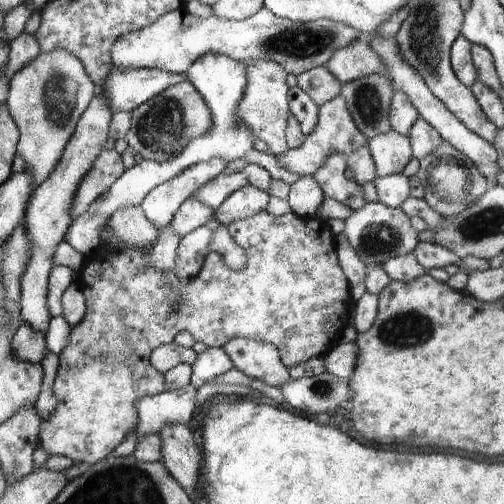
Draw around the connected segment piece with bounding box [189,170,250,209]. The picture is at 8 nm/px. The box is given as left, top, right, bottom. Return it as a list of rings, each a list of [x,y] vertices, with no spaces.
[[[244,170],[230,173],[218,174],[200,188],[196,188],[189,198],[201,201],[205,206],[217,209],[230,194],[250,185]]]

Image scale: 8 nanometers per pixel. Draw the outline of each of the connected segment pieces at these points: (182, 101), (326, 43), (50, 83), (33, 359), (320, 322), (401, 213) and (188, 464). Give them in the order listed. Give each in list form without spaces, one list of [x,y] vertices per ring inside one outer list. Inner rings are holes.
[[[189,80],[166,88],[160,95],[141,104],[131,112],[130,129],[125,136],[128,146],[143,160],[164,162],[180,155],[195,139],[205,136],[213,128],[213,113],[205,97]]]
[[[186,6],[161,16],[154,24],[124,33],[112,46],[113,68],[148,68],[166,70],[174,74],[187,74],[189,69],[204,55],[224,54],[232,60],[246,64],[249,60],[274,60],[284,72],[301,75],[312,68],[324,67],[334,52],[348,48],[363,38],[362,32],[348,24],[334,20],[298,22],[279,17],[265,6],[256,15],[242,21],[221,19],[216,15],[198,18],[186,10]]]
[[[66,48],[40,53],[10,80],[12,84],[6,108],[9,108],[10,116],[20,129],[18,156],[22,156],[27,168],[34,172],[37,184],[42,184],[60,162],[81,116],[88,110],[98,88],[85,71],[81,59]]]
[[[21,322],[13,334],[10,352],[13,352],[16,360],[28,362],[28,364],[41,364],[48,354],[45,334],[40,334],[40,332],[30,328],[28,324]]]
[[[264,211],[234,222],[246,222],[246,226],[238,226],[238,230],[236,226],[230,226],[230,232],[232,240],[247,252],[248,266],[240,272],[232,272],[218,252],[211,252],[198,274],[186,284],[172,271],[150,268],[149,250],[120,248],[112,238],[110,226],[104,226],[99,248],[108,245],[113,252],[100,260],[93,254],[83,258],[79,283],[87,306],[86,314],[70,331],[68,344],[59,354],[53,382],[58,406],[52,420],[40,426],[40,447],[48,454],[66,456],[76,463],[91,466],[108,458],[128,434],[136,432],[140,422],[138,400],[167,391],[164,375],[150,364],[150,355],[157,346],[172,343],[179,332],[189,332],[195,342],[210,348],[220,348],[228,340],[240,337],[272,344],[286,368],[322,357],[343,340],[342,332],[352,322],[353,301],[348,279],[336,254],[336,236],[328,221],[315,216],[301,217],[294,212],[275,217]]]
[[[369,202],[353,210],[344,221],[344,236],[358,258],[366,265],[385,263],[395,256],[406,256],[419,246],[418,232],[410,224],[410,216],[401,208]]]
[[[164,424],[160,430],[162,462],[186,489],[201,480],[200,454],[188,426]]]

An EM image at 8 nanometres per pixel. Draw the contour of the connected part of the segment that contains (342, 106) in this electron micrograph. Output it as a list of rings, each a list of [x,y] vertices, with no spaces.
[[[338,95],[319,108],[320,118],[314,130],[308,136],[305,136],[304,142],[299,147],[289,148],[286,154],[274,157],[283,165],[284,169],[288,169],[294,174],[300,174],[300,176],[315,176],[321,166],[326,164],[328,156],[332,156],[332,152],[338,152],[338,154],[347,157],[349,154],[360,150],[364,144],[367,144],[366,136],[358,130],[350,112],[348,112],[344,96]]]

